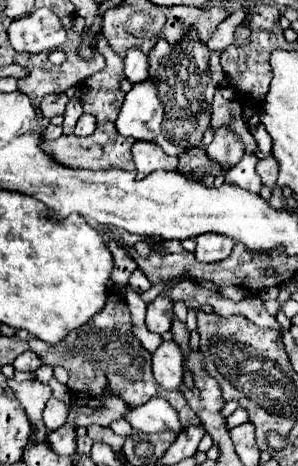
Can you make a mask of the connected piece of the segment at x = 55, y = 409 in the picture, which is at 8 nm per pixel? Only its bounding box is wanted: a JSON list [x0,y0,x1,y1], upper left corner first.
[43,398,67,430]

